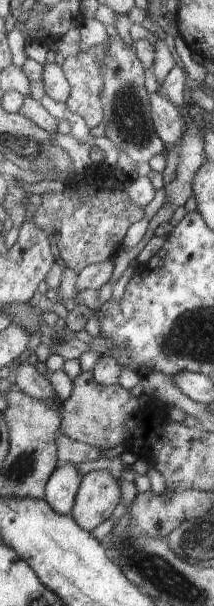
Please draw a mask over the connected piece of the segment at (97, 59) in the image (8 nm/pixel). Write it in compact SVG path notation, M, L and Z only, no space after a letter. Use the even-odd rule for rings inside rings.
M103 43L85 48L75 56L66 58L62 65L71 85L66 106L80 115L89 128L97 128L102 123L100 89L103 77L100 75L100 69L104 64L104 51L107 46L107 43Z

